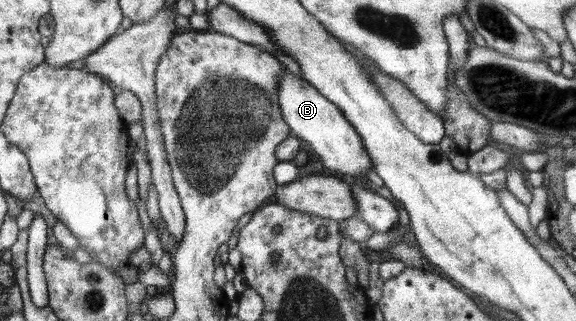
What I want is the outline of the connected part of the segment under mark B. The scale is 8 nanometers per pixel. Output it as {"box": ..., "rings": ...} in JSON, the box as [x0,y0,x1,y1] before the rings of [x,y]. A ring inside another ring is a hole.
{"box":[278,70,373,176],"rings":[[[289,70],[285,71],[278,80],[278,103],[283,121],[291,128],[292,135],[304,142],[306,148],[312,149],[325,168],[353,176],[365,175],[373,170],[363,139],[347,121],[342,110],[305,79],[293,75]]]}

